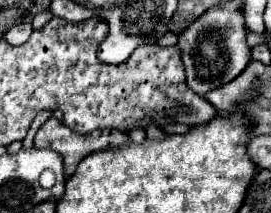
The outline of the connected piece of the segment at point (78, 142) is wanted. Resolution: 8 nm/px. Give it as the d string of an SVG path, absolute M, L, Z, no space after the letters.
M47 119L41 129L35 135L35 147L37 149L53 149L61 153L65 163L65 177L73 175L79 161L95 151L115 149L129 145L129 135L117 131L117 129L101 129L87 135L73 133L65 125L61 125L57 119Z

